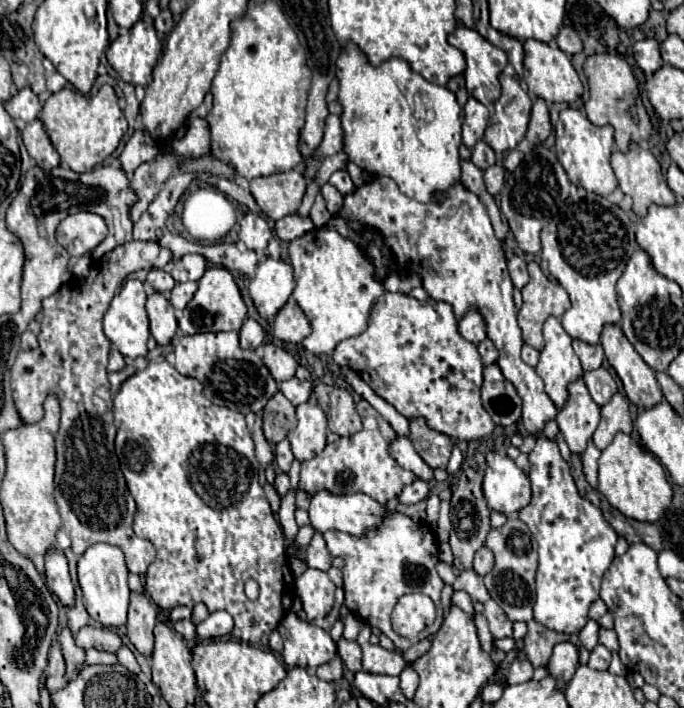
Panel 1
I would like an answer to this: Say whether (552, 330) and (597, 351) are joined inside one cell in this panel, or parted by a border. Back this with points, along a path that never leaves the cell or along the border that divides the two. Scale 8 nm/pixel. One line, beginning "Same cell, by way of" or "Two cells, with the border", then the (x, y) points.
Two cells, with the border (572, 339), (573, 350), (575, 351), (575, 354), (577, 354), (577, 356), (579, 357), (579, 360), (581, 361), (581, 366), (583, 367), (584, 371)

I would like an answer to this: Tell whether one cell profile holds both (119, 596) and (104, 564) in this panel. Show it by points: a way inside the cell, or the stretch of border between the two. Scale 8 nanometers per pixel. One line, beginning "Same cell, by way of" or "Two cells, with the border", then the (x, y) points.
Same cell, by way of (103, 586)

